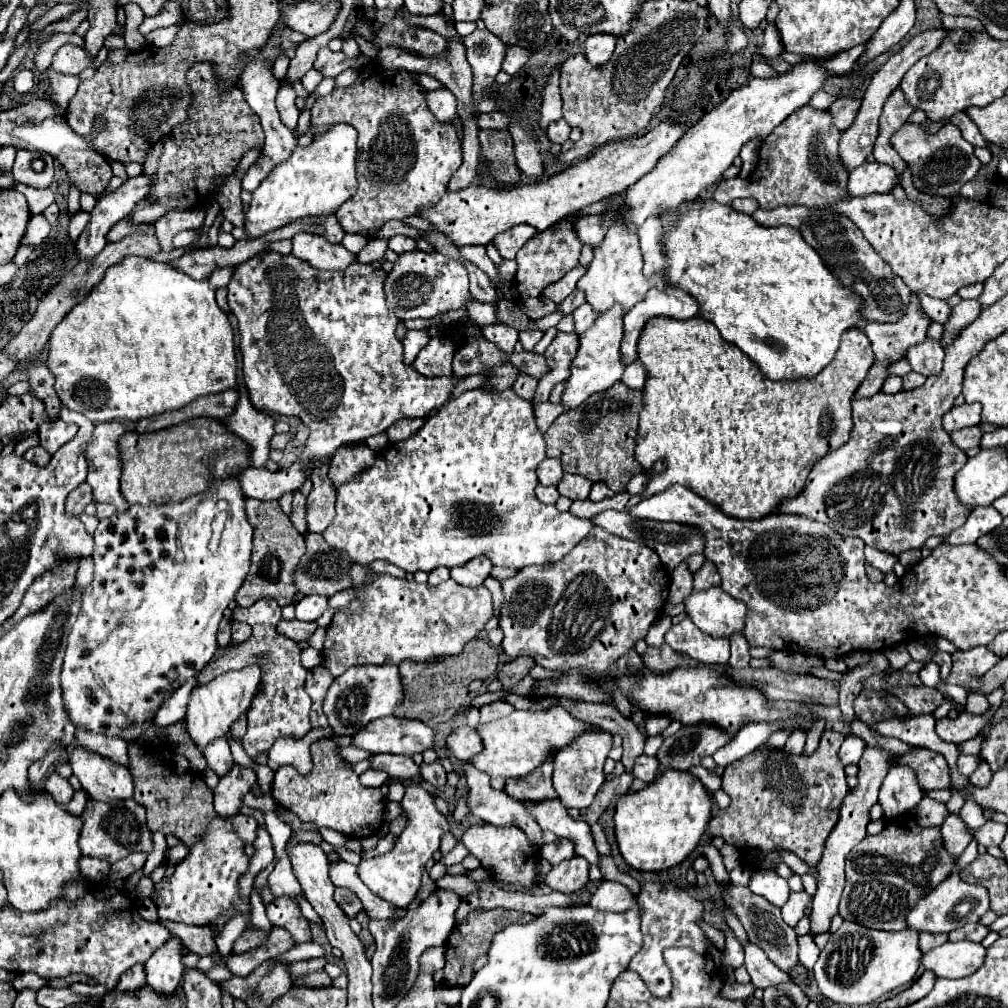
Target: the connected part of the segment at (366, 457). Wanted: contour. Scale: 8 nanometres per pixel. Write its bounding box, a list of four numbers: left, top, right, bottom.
[328,446,376,488]

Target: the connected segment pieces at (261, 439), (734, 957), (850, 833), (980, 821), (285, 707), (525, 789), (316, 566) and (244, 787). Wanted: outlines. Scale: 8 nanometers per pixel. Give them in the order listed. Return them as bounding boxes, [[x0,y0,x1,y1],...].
[[226,390,274,468],[716,924,744,968],[810,748,892,934],[959,798,987,829],[196,598,312,758],[504,760,556,802],[296,534,354,596],[214,768,256,816]]

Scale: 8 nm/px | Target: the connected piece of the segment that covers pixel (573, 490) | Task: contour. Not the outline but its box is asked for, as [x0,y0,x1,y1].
[558,474,592,500]

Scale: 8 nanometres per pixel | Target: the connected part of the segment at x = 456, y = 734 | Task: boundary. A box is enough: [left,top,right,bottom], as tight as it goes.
[446,726,484,760]

